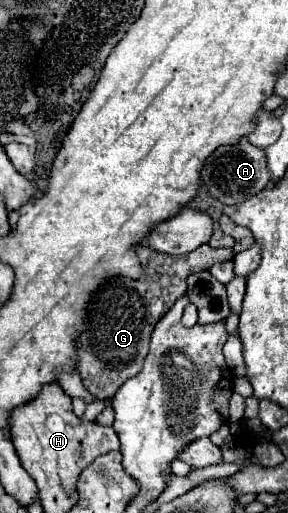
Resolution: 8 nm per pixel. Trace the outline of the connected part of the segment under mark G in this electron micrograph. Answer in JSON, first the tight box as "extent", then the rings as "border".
{"extent":[74,244,234,398],"border":[[[210,244],[198,246],[196,250],[188,252],[188,254],[180,254],[180,256],[172,256],[172,254],[162,254],[162,252],[154,252],[148,246],[136,246],[134,248],[140,264],[142,264],[142,278],[132,280],[126,276],[116,276],[106,280],[96,292],[94,298],[88,302],[86,306],[86,324],[88,330],[80,332],[80,336],[76,338],[74,346],[78,352],[78,362],[76,362],[76,372],[82,378],[82,384],[86,386],[86,390],[96,396],[96,398],[110,398],[116,394],[116,390],[126,382],[126,378],[132,378],[138,374],[138,370],[142,368],[142,360],[148,354],[148,342],[150,342],[150,334],[156,326],[156,322],[166,314],[166,310],[176,302],[176,298],[180,298],[186,292],[186,278],[192,272],[198,270],[208,270],[212,264],[216,262],[226,262],[234,258],[232,248],[212,248]]]}

